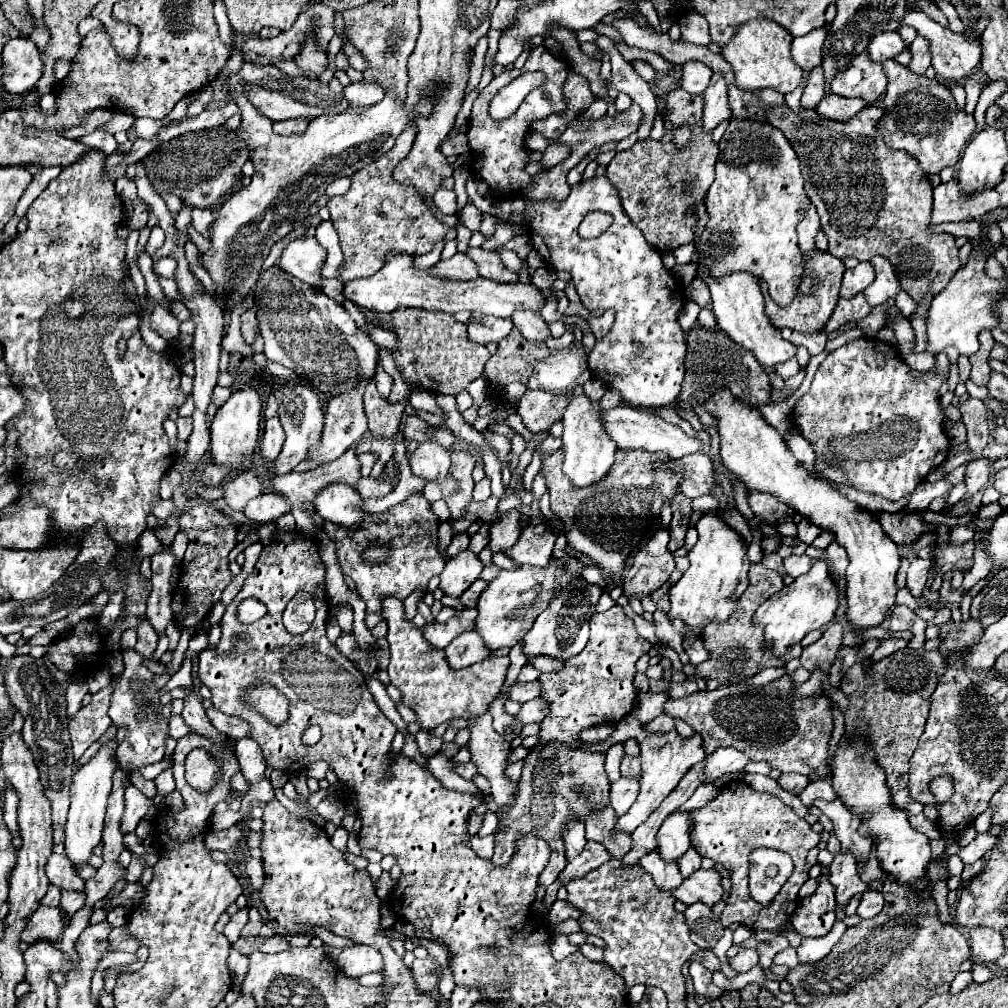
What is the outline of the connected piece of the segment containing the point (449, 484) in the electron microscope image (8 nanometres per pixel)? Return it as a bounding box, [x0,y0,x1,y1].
[410,432,458,500]

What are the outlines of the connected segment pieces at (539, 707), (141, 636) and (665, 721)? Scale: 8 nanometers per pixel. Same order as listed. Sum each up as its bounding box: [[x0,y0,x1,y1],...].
[[516,698,548,724],[136,620,156,660],[646,714,674,732]]

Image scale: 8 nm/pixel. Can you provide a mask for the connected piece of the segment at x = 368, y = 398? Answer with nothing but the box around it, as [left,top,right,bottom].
[364,380,402,438]

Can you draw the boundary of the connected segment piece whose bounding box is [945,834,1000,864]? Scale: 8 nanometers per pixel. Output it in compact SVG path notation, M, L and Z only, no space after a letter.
M978 834L976 838L966 847L960 847L959 844L953 844L945 849L948 856L957 854L962 858L964 864L972 864L980 858L984 858L994 846L1000 844L1000 838L994 834Z

